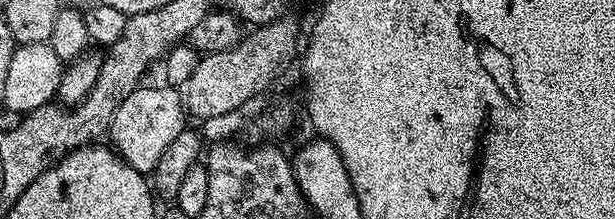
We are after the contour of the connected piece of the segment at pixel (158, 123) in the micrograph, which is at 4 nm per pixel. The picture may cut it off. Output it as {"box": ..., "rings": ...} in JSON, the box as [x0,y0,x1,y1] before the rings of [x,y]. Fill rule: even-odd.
{"box":[108,84,188,174],"rings":[[[146,84],[135,89],[113,114],[108,131],[113,149],[118,151],[130,167],[145,174],[153,173],[165,149],[188,126],[188,115],[182,102],[181,91],[177,87],[161,85]]]}

